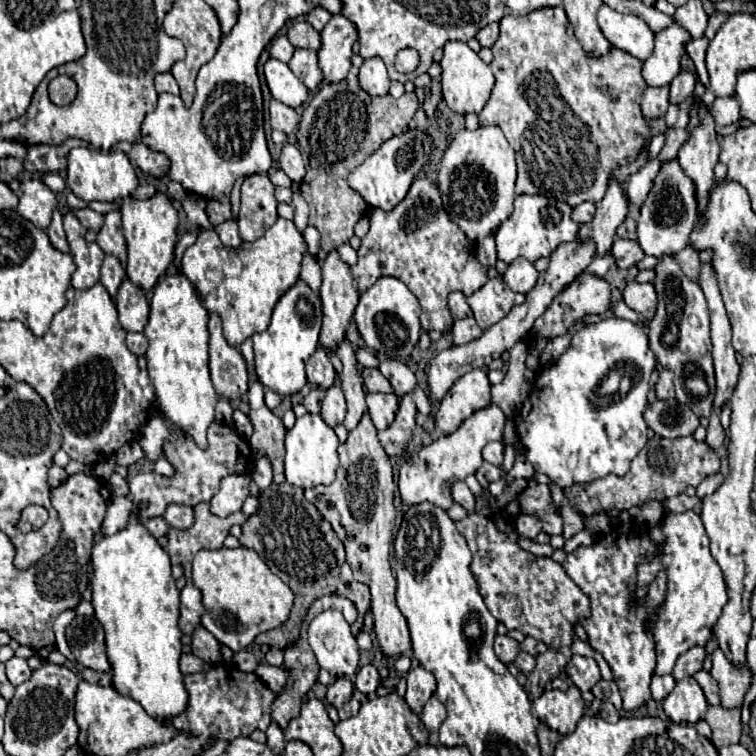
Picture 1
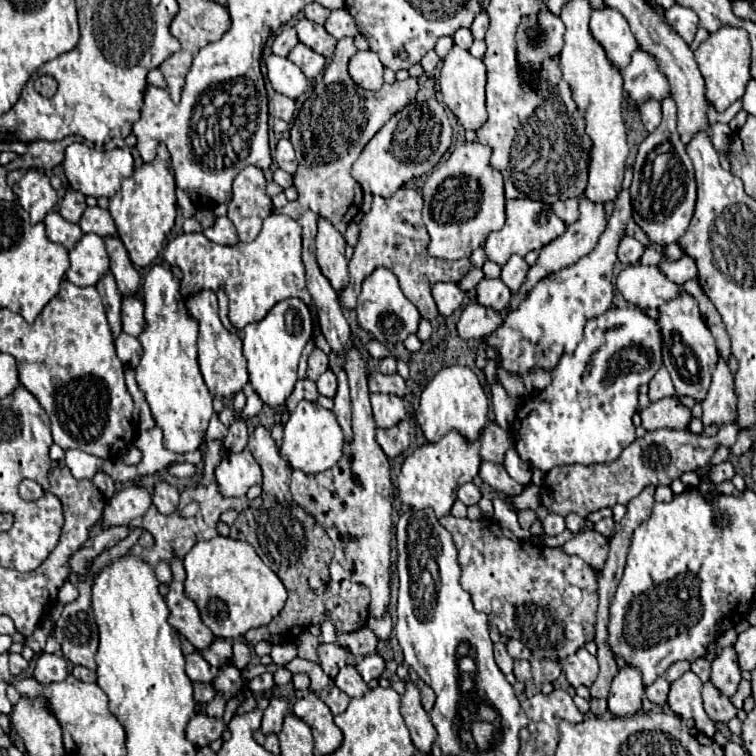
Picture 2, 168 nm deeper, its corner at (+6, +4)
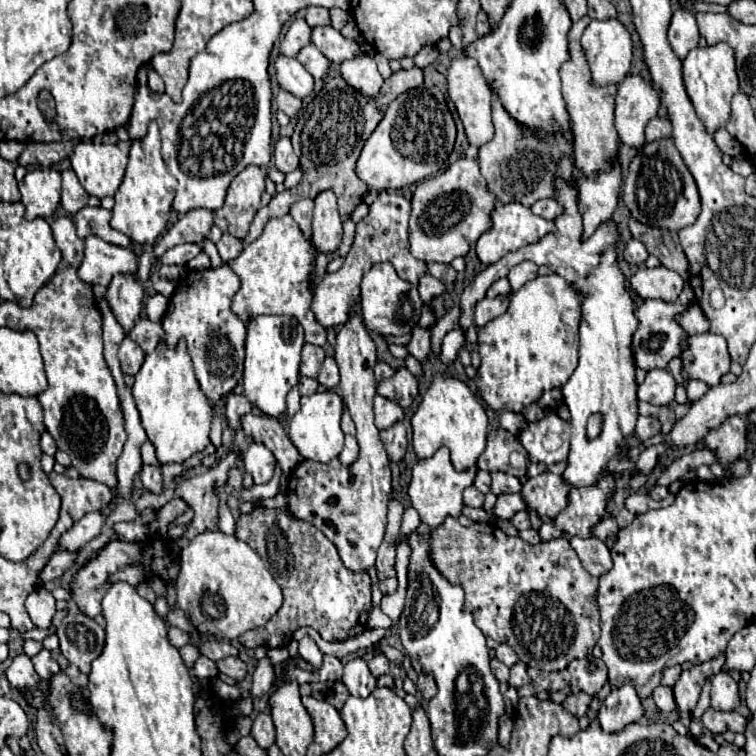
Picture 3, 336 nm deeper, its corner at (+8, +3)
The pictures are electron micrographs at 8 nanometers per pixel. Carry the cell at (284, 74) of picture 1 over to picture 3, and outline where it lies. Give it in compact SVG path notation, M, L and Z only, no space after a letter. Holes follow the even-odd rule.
M279 55L275 61L275 71L281 89L293 93L295 97L303 99L313 91L313 77L297 59Z

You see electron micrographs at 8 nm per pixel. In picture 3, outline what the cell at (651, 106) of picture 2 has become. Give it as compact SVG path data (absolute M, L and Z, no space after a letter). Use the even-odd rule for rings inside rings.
M651 119L645 127L645 135L647 135L647 141L659 141L663 137L671 137L671 123L669 119Z

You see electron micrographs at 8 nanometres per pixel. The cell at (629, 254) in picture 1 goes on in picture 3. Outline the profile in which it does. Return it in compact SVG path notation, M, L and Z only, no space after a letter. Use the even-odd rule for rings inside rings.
M631 239L631 241L625 245L623 257L625 257L625 261L627 261L629 265L641 265L641 263L645 263L645 259L649 257L649 253L647 253L647 249L645 249L645 245L643 245L641 241Z

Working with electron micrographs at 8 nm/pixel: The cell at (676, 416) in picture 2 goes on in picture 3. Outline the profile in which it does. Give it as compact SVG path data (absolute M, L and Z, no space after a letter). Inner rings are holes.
M639 417L639 421L637 421L637 429L635 429L635 435L641 439L641 441L645 441L645 439L649 439L649 437L653 437L653 435L657 435L657 433L661 433L661 425L659 425L659 419L657 417Z

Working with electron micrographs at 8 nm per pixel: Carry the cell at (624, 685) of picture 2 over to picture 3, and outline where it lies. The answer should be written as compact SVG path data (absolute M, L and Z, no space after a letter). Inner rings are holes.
M633 685L615 687L599 709L599 725L609 733L619 733L629 723L637 723L643 717L643 705Z

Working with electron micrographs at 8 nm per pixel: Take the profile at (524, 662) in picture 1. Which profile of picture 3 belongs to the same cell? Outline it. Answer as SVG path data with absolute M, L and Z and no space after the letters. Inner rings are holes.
M515 663L511 667L511 677L509 677L509 685L519 689L521 685L529 683L529 675L527 675L527 665L525 663Z

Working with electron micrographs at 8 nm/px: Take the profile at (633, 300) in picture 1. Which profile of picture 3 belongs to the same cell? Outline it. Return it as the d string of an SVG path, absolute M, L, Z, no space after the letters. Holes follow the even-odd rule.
M659 265L655 269L641 267L631 277L631 285L633 285L635 293L643 299L675 301L679 297L679 293L683 291L683 287L687 285L687 281L681 275L673 273L671 269L665 269L663 265Z

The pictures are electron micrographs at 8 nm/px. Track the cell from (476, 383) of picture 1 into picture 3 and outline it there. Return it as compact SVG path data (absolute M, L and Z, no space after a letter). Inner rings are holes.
M435 375L431 387L423 395L417 413L411 417L413 427L413 449L419 459L429 459L439 447L449 447L451 463L457 471L473 469L477 457L485 451L487 439L487 415L473 391L459 379Z

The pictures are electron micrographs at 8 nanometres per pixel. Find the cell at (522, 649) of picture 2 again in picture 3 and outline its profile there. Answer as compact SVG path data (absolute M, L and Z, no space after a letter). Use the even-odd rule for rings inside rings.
M499 645L499 647L495 649L495 657L497 657L501 663L505 663L507 667L511 667L511 665L515 665L515 663L519 661L519 657L515 655L515 651L513 651L509 645Z

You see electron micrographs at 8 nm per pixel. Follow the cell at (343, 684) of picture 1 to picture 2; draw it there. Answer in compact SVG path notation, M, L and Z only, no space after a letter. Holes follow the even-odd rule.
M355 666L341 668L337 678L335 678L335 684L337 684L339 690L343 690L351 698L361 698L367 692L367 684L363 682L363 678L355 670Z

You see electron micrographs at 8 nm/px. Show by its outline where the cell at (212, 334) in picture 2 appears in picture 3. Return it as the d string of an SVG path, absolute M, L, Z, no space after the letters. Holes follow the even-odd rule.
M225 263L219 269L209 267L201 271L187 271L187 275L179 279L175 293L169 299L167 313L161 319L165 341L169 347L175 345L175 333L181 333L181 337L185 339L201 391L213 403L225 399L233 391L237 381L243 377L247 327L231 311L231 301L239 287L241 287L239 277Z

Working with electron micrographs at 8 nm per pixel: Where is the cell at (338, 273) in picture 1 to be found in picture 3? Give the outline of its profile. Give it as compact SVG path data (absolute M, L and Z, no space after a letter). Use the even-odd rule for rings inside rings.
M321 191L315 197L313 211L313 245L317 251L335 251L341 243L343 227L337 211L337 197L333 191Z

